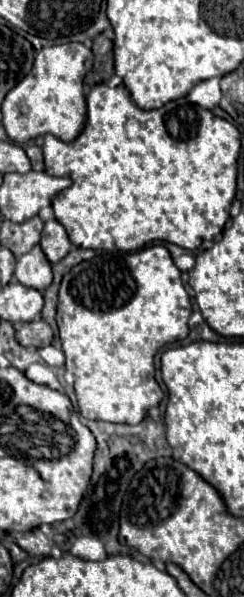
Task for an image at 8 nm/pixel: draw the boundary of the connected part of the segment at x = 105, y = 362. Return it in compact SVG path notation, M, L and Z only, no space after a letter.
M162 245L134 253L100 253L72 267L60 283L56 323L66 355L66 371L74 375L74 391L82 417L136 425L146 417L150 407L158 407L162 391L154 379L154 355L160 345L164 347L188 337L190 315L192 305L182 283L182 273Z

